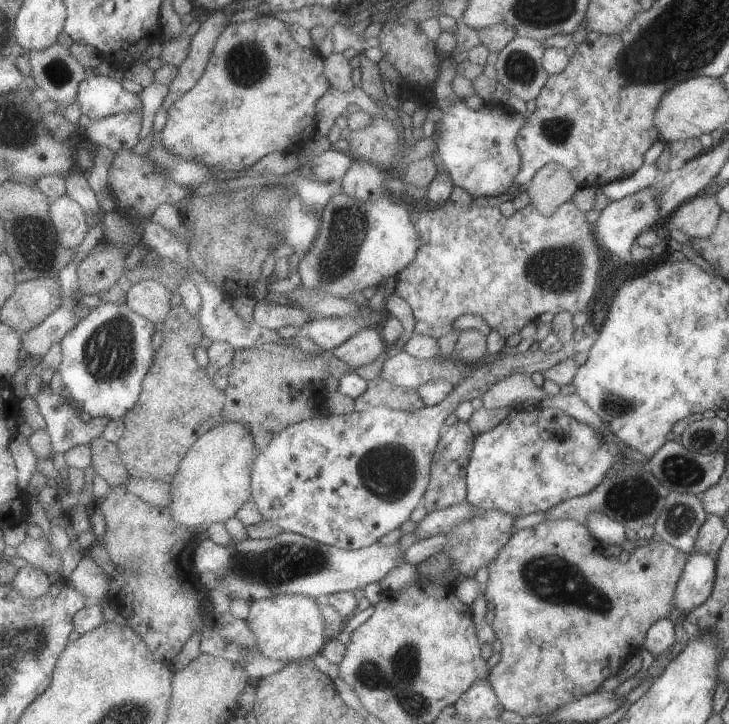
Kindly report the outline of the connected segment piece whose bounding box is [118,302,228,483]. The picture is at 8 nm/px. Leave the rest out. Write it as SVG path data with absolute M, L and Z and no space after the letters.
M184 302L180 306L173 307L164 325L163 332L166 334L166 342L159 348L156 364L145 380L144 392L142 392L138 406L124 418L127 431L118 446L120 446L122 458L133 477L173 483L180 472L182 462L190 454L192 447L207 432L225 422L228 392L218 388L213 378L208 375L208 370L200 366L198 362L196 348L202 344L205 332L201 320L194 318L194 314L186 308Z

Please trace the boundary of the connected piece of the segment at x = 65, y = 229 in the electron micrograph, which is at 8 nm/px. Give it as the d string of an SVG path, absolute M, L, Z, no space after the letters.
M66 194L51 205L51 213L60 242L66 248L78 248L88 238L92 226L80 201Z

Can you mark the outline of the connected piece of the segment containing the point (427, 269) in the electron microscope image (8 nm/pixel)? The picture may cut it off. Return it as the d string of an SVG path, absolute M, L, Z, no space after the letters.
M452 200L445 205L442 205L438 210L426 210L423 212L413 213L414 224L416 228L420 230L420 236L422 236L422 248L418 252L418 260L406 268L404 272L397 278L396 292L405 298L412 308L414 308L414 314L417 318L417 334L422 336L432 336L436 338L442 338L448 336L450 332L454 332L454 322L466 314L476 314L476 316L482 316L486 318L486 322L498 330L505 337L510 338L514 334L521 334L521 332L530 324L530 322L538 321L538 318L544 314L544 312L552 312L557 315L560 312L570 312L575 314L576 312L587 312L588 304L596 292L596 284L598 284L598 270L600 270L600 258L599 254L602 252L602 248L598 242L595 242L594 238L594 224L588 221L586 212L582 212L576 204L572 201L568 201L566 204L562 204L560 208L552 216L542 216L541 212L530 203L524 210L517 211L514 215L506 218L502 214L500 207L486 207L486 206L466 206L453 202Z

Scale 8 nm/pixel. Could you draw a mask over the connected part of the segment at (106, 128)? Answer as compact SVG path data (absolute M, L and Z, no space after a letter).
M142 102L142 110L138 110L138 112L122 112L98 122L93 121L88 128L81 131L99 147L108 146L108 148L112 148L117 153L122 150L133 150L142 140L142 128L144 128L142 126L144 124L143 106L144 102Z

